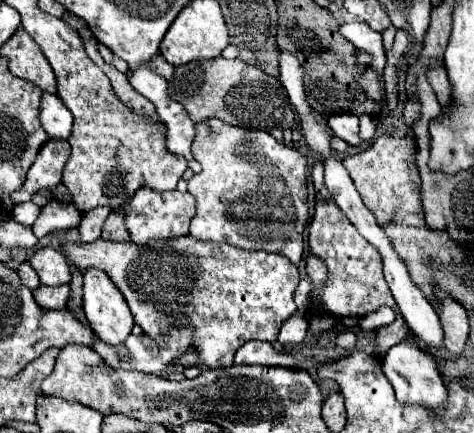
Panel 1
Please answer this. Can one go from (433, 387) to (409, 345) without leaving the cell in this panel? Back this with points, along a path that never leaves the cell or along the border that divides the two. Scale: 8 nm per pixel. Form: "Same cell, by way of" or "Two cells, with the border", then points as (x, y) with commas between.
Same cell, by way of (424, 383)

